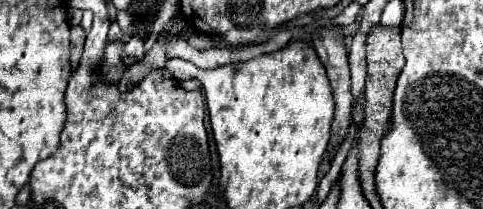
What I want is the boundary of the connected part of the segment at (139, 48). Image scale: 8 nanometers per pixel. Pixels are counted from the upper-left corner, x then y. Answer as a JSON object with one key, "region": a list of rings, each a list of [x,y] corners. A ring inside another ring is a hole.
{"region":[[[132,37],[124,47],[124,65],[132,65],[140,59],[144,59],[144,41],[138,37]]]}

